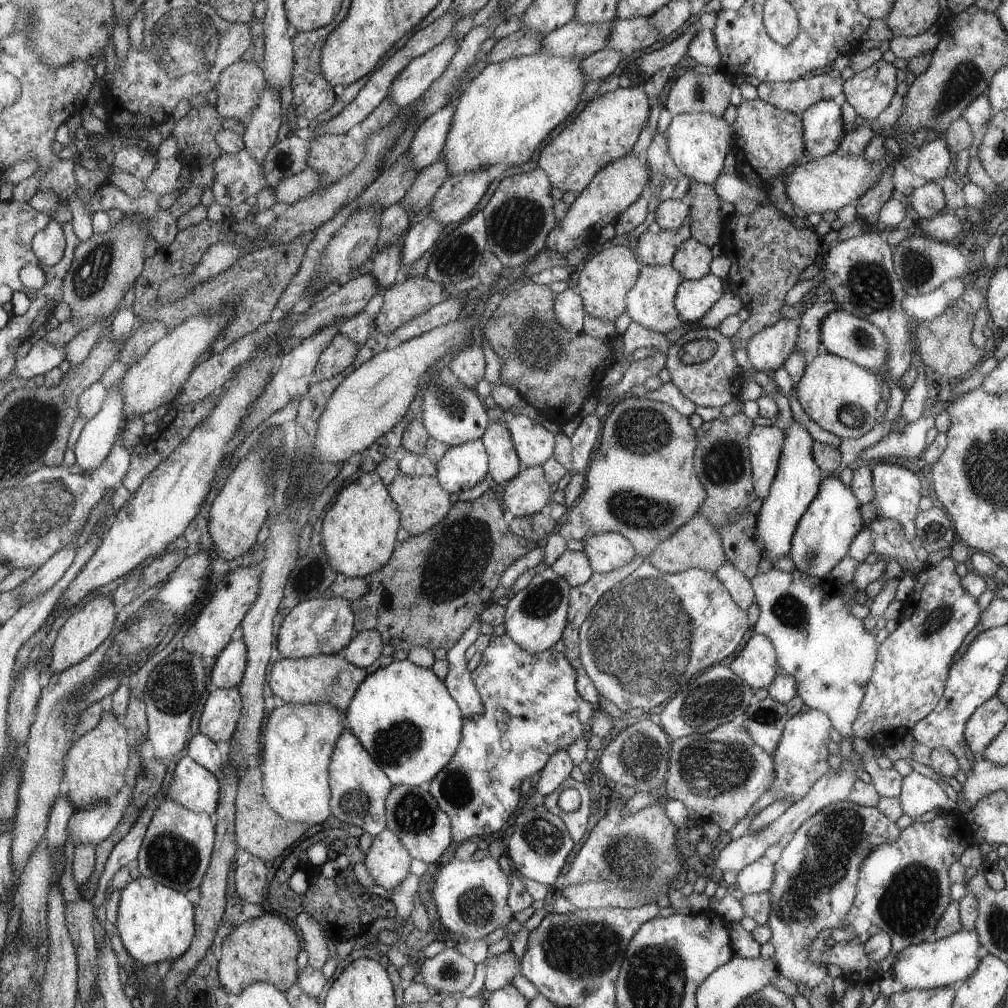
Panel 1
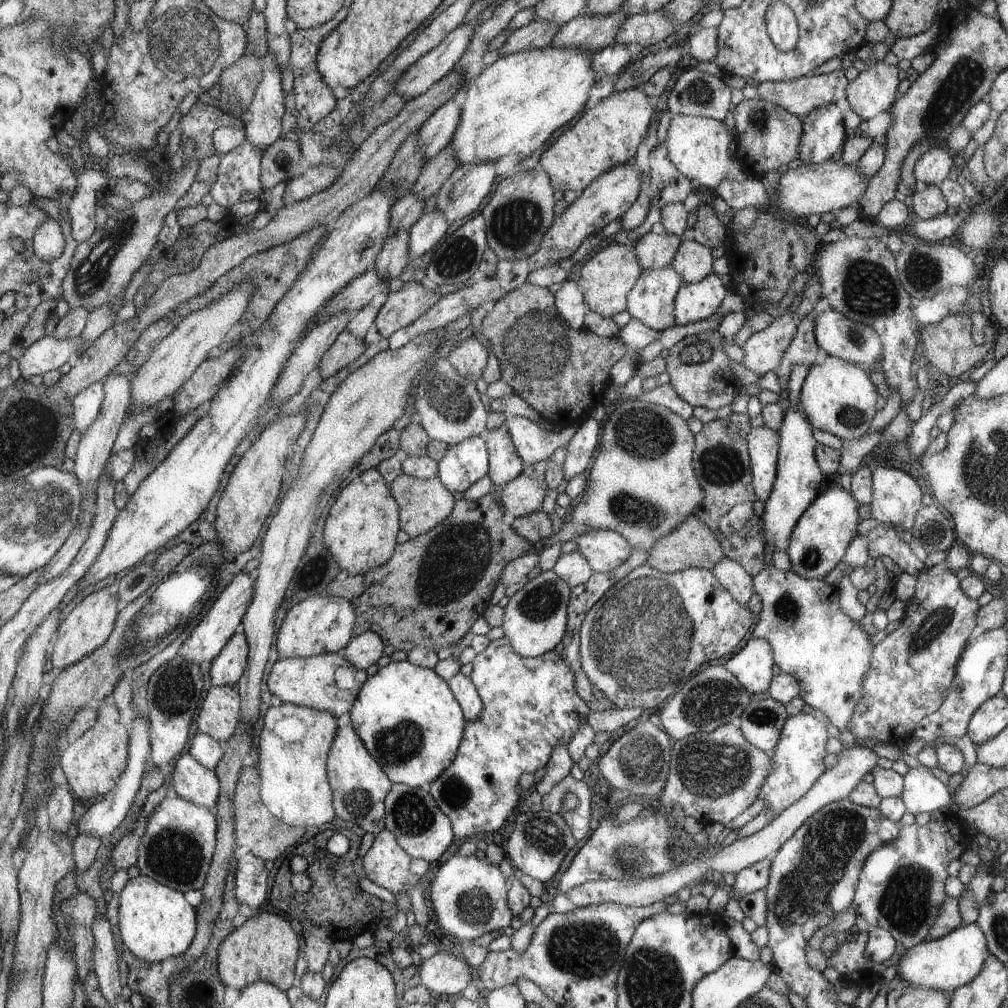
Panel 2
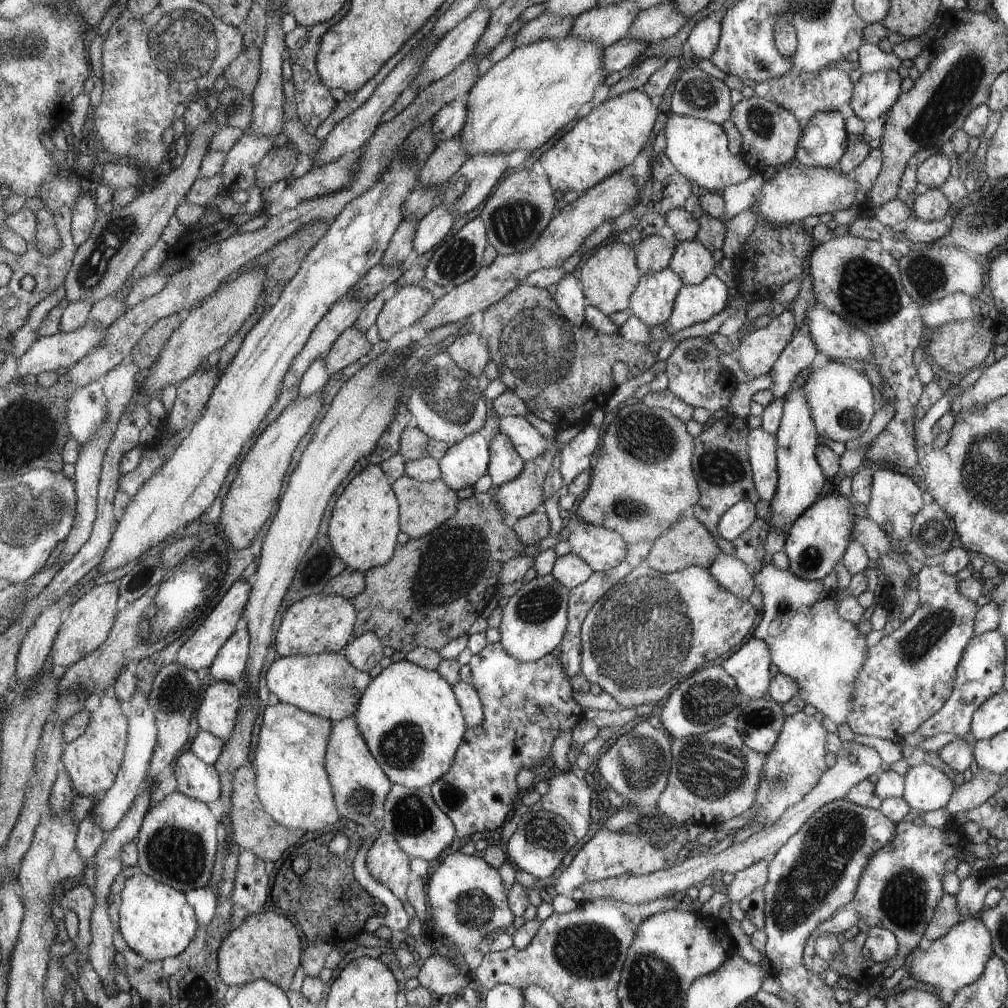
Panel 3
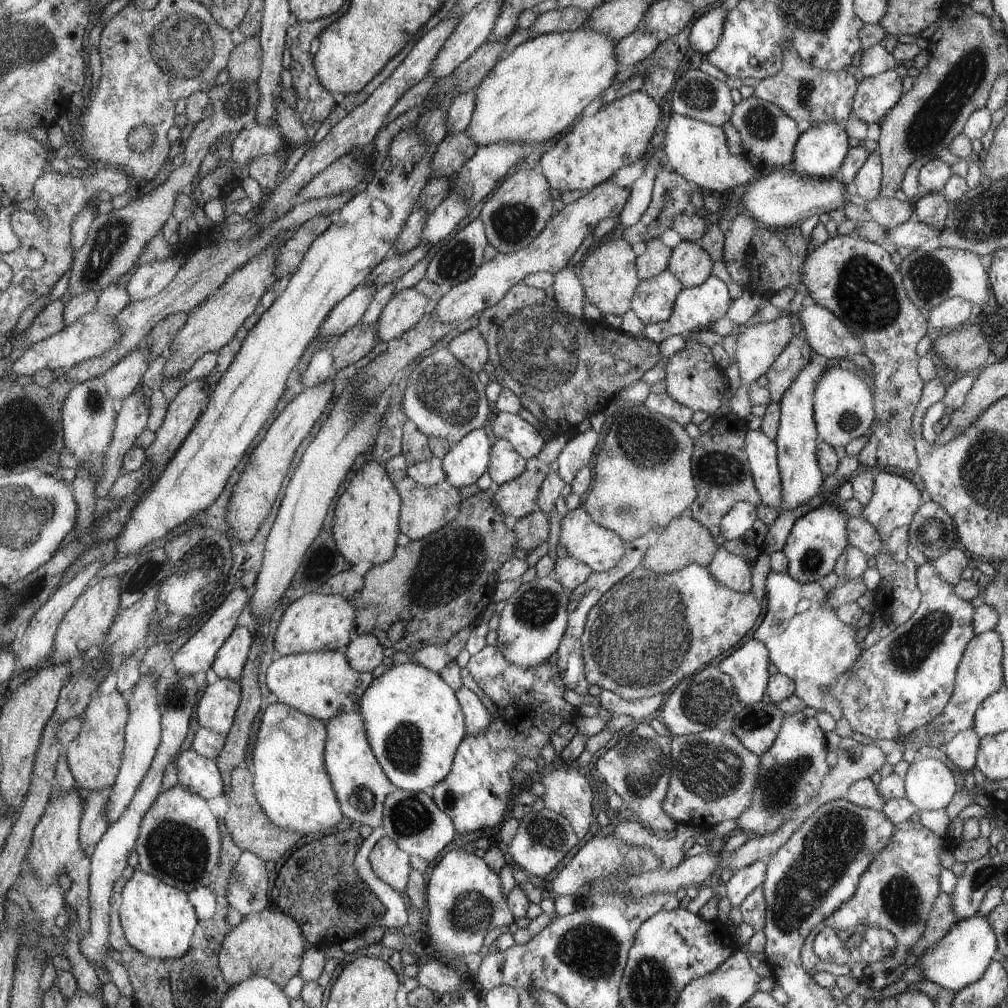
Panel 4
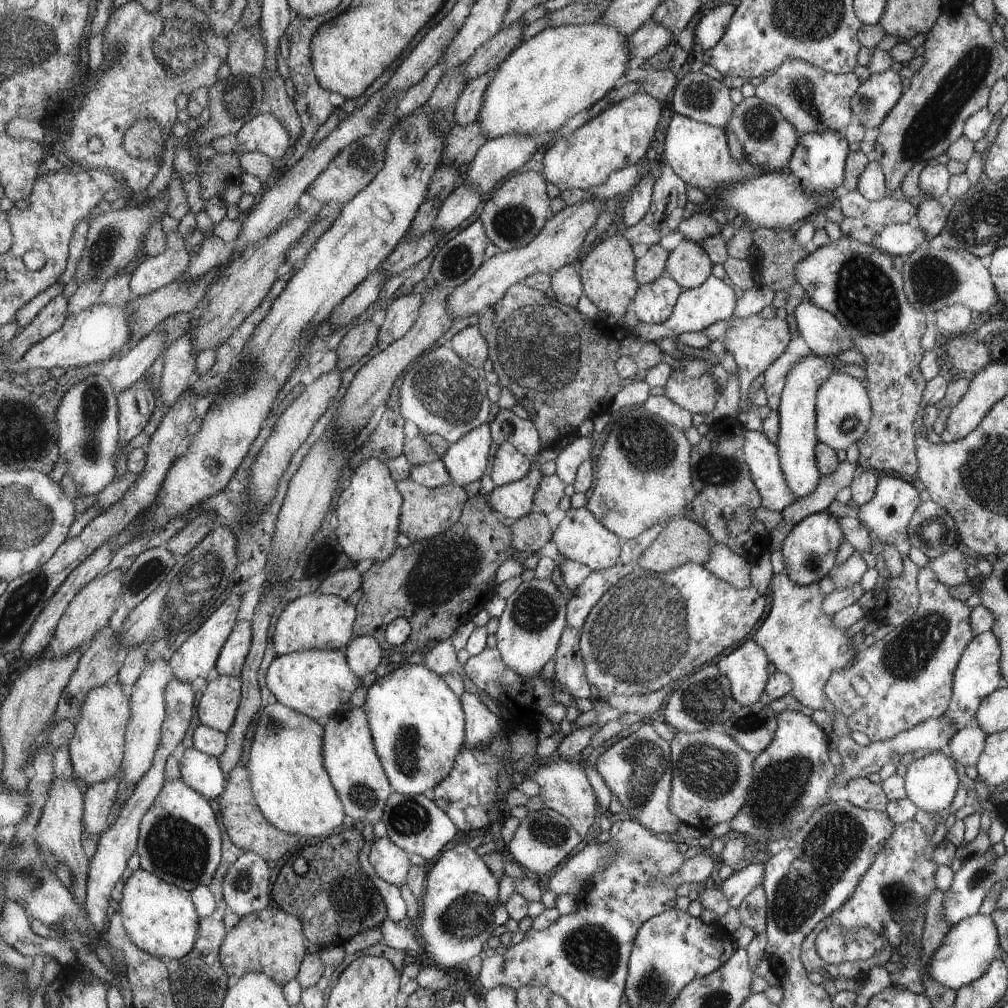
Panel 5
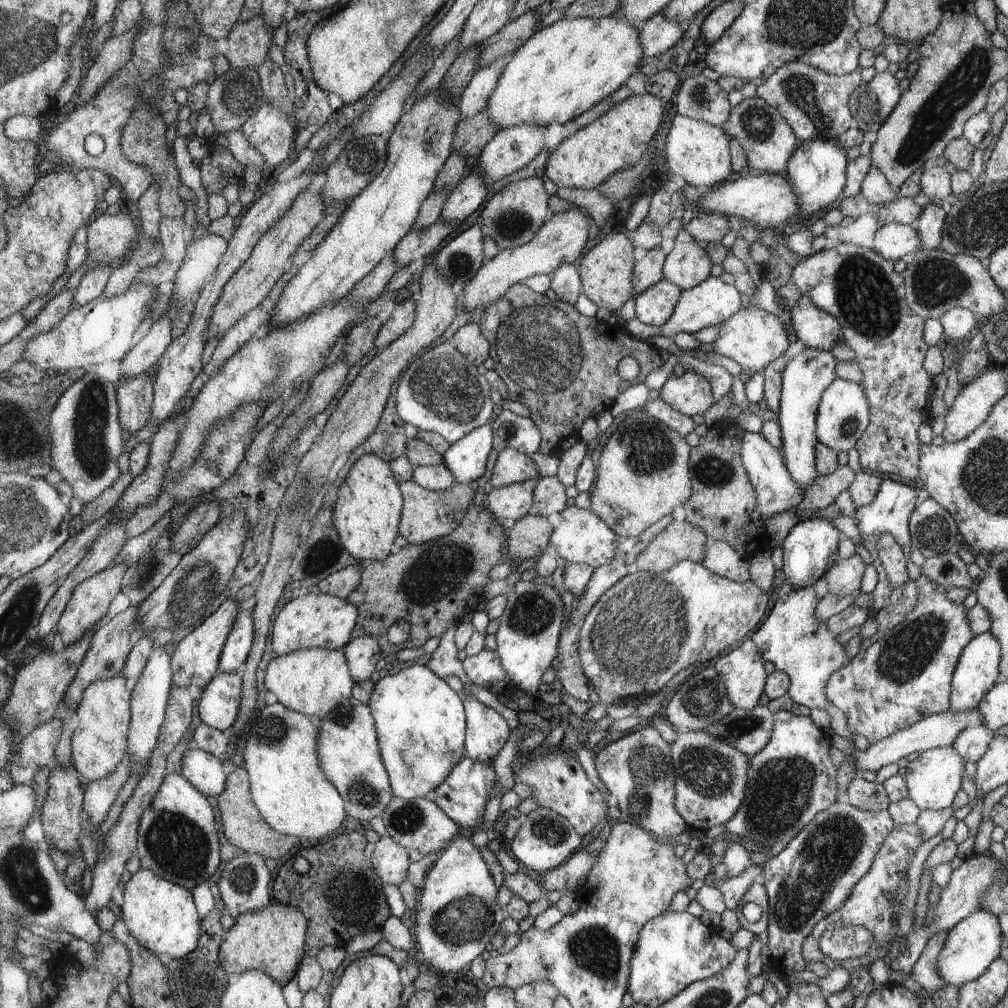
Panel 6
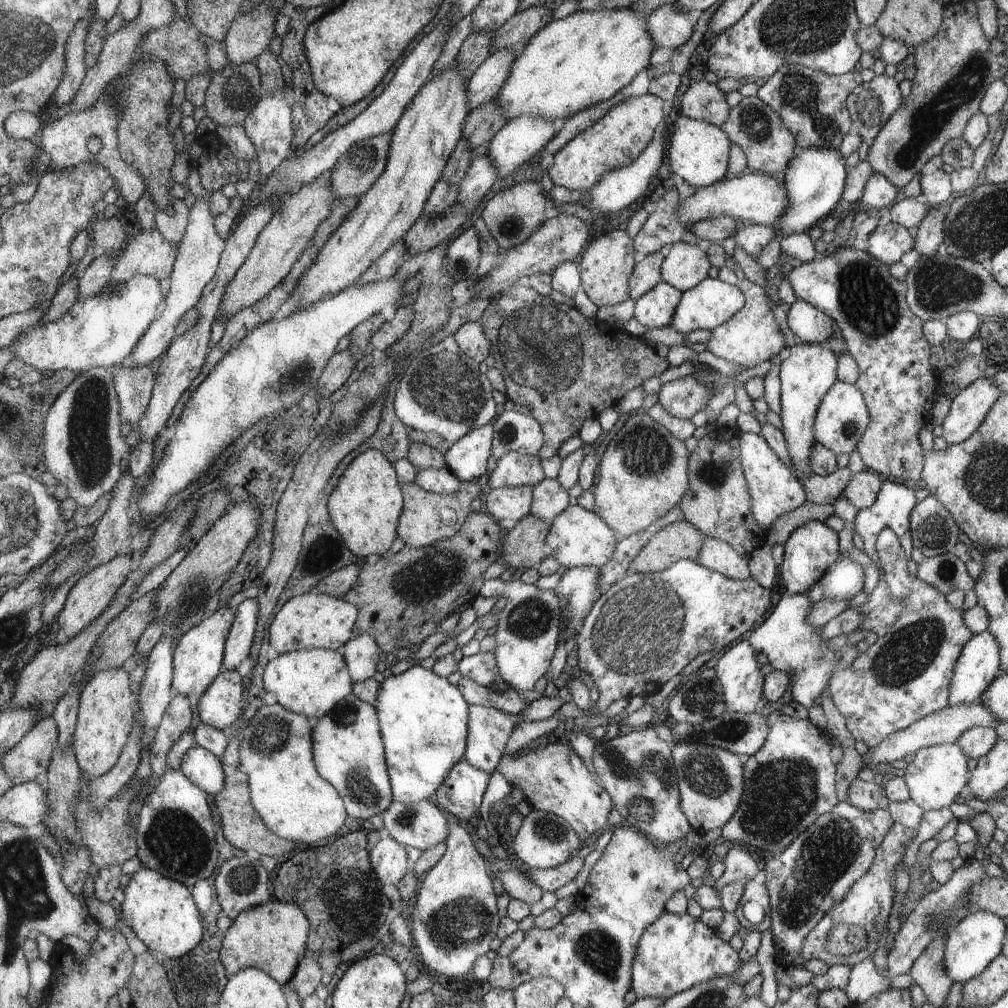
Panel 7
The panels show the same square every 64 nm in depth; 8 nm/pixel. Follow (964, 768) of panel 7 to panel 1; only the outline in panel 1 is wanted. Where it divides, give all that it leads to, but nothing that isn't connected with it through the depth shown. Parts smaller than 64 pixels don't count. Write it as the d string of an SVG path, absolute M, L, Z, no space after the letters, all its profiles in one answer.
M917 771L903 777L898 800L901 801L903 814L913 820L930 810L956 811L959 803L946 795L937 779L931 779L927 773Z

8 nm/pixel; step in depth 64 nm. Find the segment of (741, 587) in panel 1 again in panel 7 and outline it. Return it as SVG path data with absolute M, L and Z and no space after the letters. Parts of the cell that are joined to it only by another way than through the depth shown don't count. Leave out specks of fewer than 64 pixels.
M705 537L702 550L695 561L731 579L743 581L751 576L746 557L720 539Z

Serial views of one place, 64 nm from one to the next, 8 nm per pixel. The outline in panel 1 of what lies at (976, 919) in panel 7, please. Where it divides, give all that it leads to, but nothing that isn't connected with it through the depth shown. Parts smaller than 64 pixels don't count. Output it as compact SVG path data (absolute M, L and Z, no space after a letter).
M962 929L952 936L937 939L934 942L923 943L906 947L900 951L891 966L893 978L900 982L905 990L932 990L936 987L957 986L966 980L978 968L980 958L978 947L981 946L979 934L975 930Z

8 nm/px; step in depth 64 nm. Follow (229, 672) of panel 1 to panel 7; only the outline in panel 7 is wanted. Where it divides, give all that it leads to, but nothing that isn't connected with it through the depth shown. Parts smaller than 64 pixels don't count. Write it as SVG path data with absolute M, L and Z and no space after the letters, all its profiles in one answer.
M246 599L236 608L235 622L227 636L223 656L224 668L228 671L236 670L244 658L250 657L255 632L258 630L258 614L259 604L256 599Z

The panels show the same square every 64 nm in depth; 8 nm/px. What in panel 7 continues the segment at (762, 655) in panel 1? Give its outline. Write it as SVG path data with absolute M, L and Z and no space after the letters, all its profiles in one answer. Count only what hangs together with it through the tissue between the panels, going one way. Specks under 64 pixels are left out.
M748 639L729 648L716 662L715 671L722 683L728 711L751 713L762 698L764 674Z

